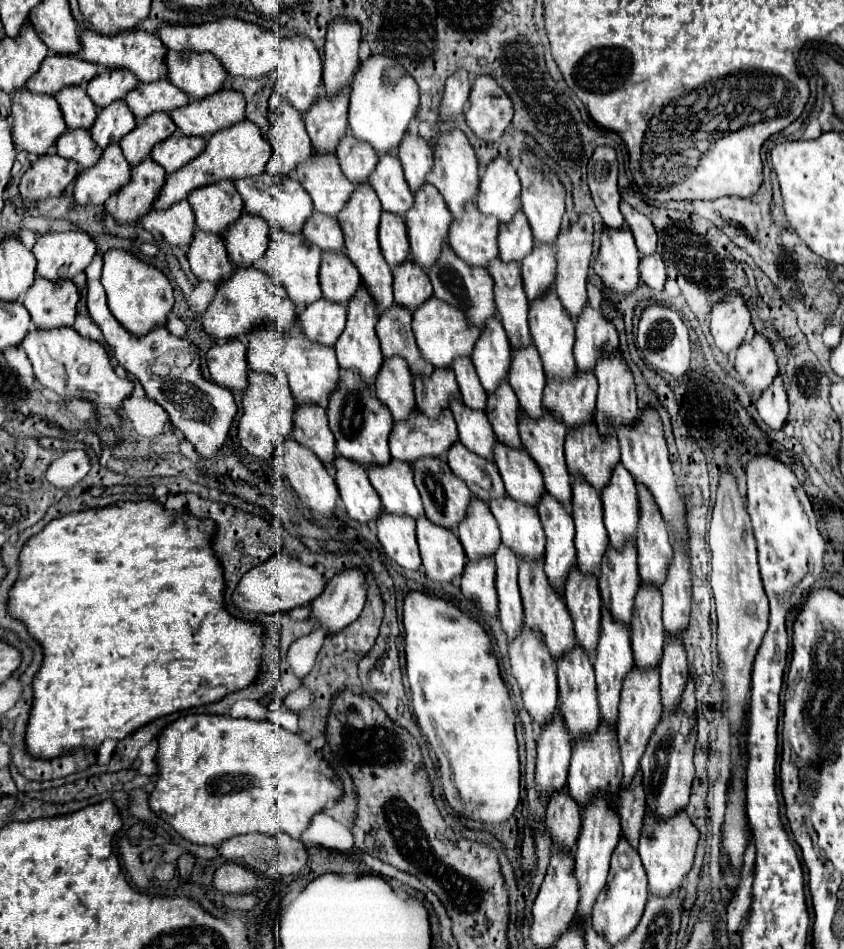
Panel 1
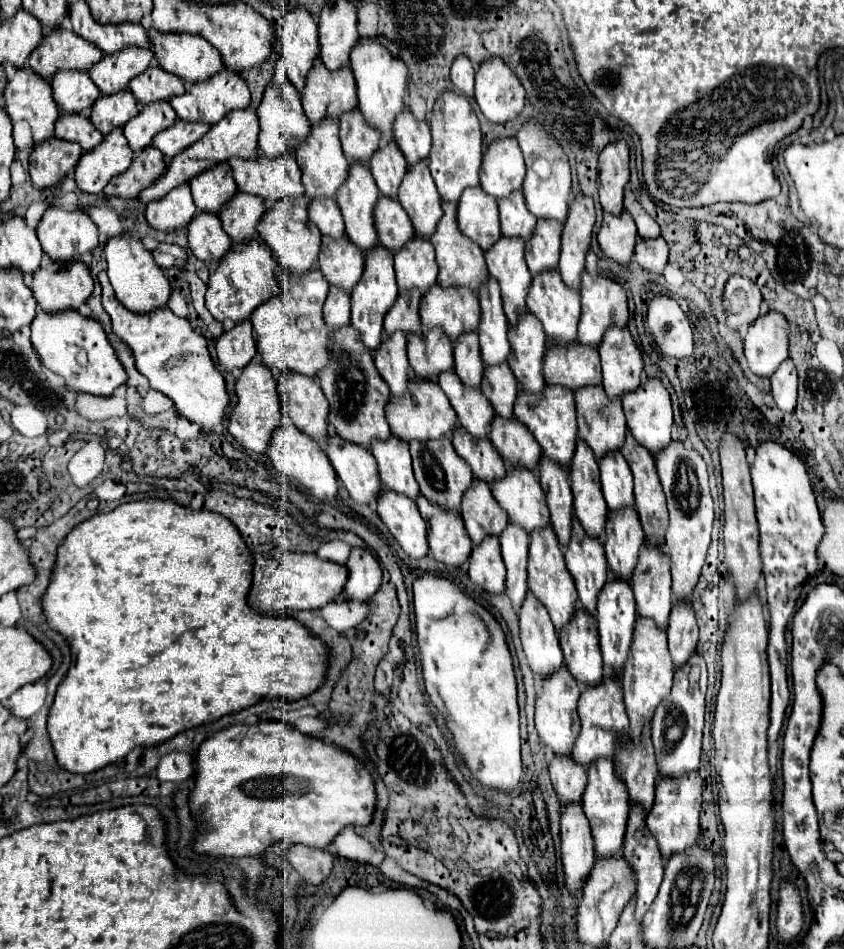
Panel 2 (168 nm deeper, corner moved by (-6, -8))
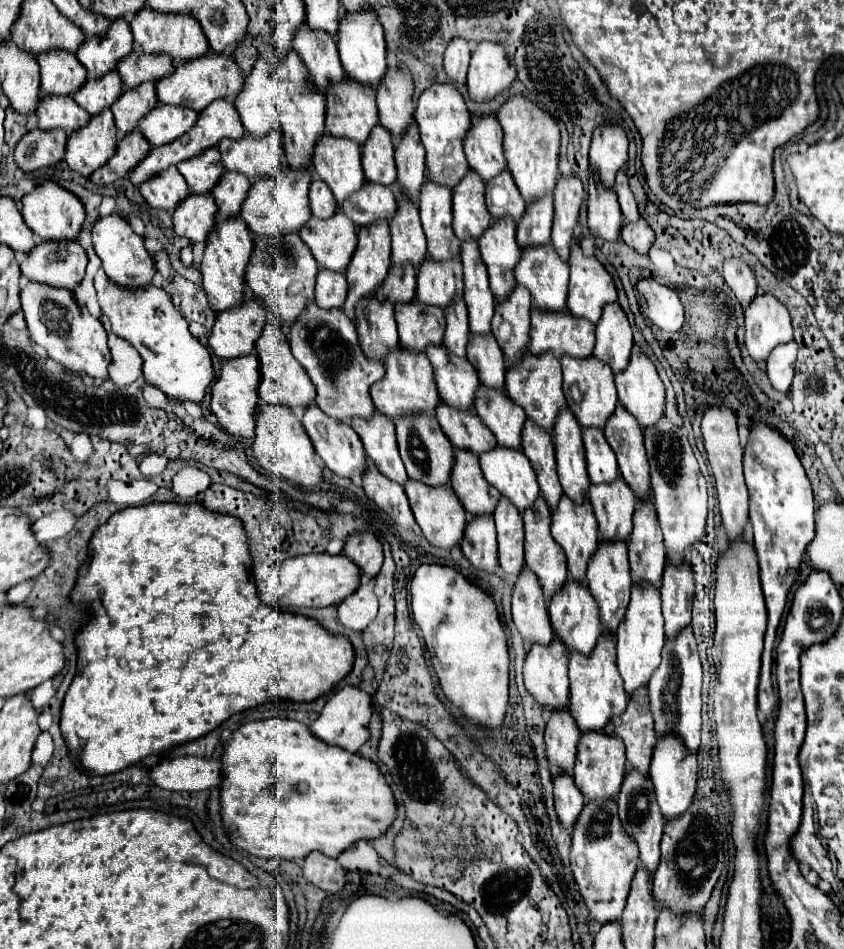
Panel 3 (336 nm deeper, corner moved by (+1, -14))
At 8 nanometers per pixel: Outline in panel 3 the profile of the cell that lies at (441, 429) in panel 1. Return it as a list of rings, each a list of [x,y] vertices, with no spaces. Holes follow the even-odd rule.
[[[401,346],[391,350],[387,356],[387,372],[385,378],[371,386],[371,398],[379,412],[387,414],[395,420],[399,414],[413,414],[413,412],[433,412],[439,404],[439,392],[435,390],[435,378],[431,370],[431,362],[427,362],[427,354],[407,354]]]

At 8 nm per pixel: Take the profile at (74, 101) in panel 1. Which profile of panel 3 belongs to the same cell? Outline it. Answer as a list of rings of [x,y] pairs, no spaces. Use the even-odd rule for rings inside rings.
[[[53,50],[51,54],[39,54],[41,66],[41,92],[43,94],[61,94],[69,96],[83,86],[87,80],[87,70],[67,50]]]

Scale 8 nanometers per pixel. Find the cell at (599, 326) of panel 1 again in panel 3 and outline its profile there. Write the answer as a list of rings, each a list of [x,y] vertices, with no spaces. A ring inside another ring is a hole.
[[[579,240],[571,242],[571,278],[567,308],[573,316],[587,318],[593,324],[601,318],[601,310],[607,302],[617,300],[615,282],[605,266],[595,256],[585,256]]]

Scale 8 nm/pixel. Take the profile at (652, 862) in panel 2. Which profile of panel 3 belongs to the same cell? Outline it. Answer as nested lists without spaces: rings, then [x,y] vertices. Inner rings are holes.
[[[627,770],[623,786],[621,786],[619,794],[617,794],[617,804],[619,804],[619,818],[621,818],[623,826],[625,826],[625,830],[639,844],[641,866],[647,868],[653,874],[657,864],[659,864],[659,856],[661,856],[659,844],[661,844],[661,836],[663,836],[665,818],[663,818],[663,814],[659,810],[659,804],[655,802],[655,790],[653,790],[653,782],[651,782],[649,774],[639,774],[639,770]]]

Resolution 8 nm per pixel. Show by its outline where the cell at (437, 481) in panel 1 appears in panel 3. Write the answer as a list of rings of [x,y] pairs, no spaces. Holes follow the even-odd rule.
[[[419,414],[419,418],[403,418],[403,422],[395,422],[395,426],[397,426],[399,452],[405,462],[409,478],[429,486],[447,484],[453,468],[453,446],[449,438],[443,434],[435,414]]]

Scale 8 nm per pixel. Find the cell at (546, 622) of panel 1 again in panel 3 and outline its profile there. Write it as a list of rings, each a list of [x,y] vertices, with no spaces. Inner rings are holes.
[[[543,496],[535,500],[535,506],[523,512],[523,522],[525,522],[525,564],[537,574],[545,590],[545,598],[549,600],[555,592],[559,592],[559,588],[567,580],[567,562],[563,558],[563,548],[551,538],[551,532],[549,532],[551,510],[547,510],[547,502]]]

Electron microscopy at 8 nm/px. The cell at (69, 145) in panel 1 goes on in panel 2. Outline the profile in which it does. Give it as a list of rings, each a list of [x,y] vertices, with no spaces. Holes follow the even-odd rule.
[[[62,114],[56,122],[56,138],[76,142],[84,152],[94,150],[102,142],[102,134],[82,114]]]

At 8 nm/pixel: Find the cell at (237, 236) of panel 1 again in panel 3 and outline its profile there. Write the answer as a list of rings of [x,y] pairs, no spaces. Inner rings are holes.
[[[225,170],[225,176],[219,180],[219,186],[211,190],[217,202],[217,216],[237,216],[241,212],[243,200],[247,198],[249,186],[251,184],[247,182],[247,178],[243,178],[241,174],[231,174],[231,170]]]

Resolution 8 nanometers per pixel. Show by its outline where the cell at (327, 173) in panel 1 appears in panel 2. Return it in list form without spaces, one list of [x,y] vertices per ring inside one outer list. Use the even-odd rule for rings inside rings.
[[[322,120],[318,126],[312,126],[312,134],[302,144],[302,148],[296,150],[296,162],[302,170],[302,184],[306,188],[308,198],[336,198],[340,186],[348,178],[350,162],[346,160],[340,140],[338,140],[338,122],[334,120]]]

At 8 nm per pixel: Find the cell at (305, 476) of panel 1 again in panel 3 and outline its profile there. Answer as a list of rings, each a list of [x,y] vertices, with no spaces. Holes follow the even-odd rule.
[[[259,404],[255,410],[255,440],[253,440],[253,454],[259,464],[275,476],[285,478],[291,484],[303,486],[313,490],[321,482],[321,466],[315,462],[313,444],[303,430],[301,420],[293,410],[287,406],[267,406]]]

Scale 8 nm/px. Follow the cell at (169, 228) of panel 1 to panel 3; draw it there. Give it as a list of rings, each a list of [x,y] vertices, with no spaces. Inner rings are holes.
[[[169,166],[167,170],[163,170],[163,174],[155,174],[155,178],[143,182],[143,186],[139,186],[139,192],[151,208],[173,210],[177,202],[181,202],[181,198],[187,196],[189,190],[179,170],[175,166]]]

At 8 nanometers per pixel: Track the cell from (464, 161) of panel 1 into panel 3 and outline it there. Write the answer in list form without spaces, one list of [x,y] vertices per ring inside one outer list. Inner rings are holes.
[[[431,84],[417,100],[415,120],[421,130],[421,142],[427,152],[427,174],[437,184],[455,186],[465,172],[469,170],[465,152],[463,152],[463,138],[471,126],[471,114],[465,106],[463,96],[453,84]]]

